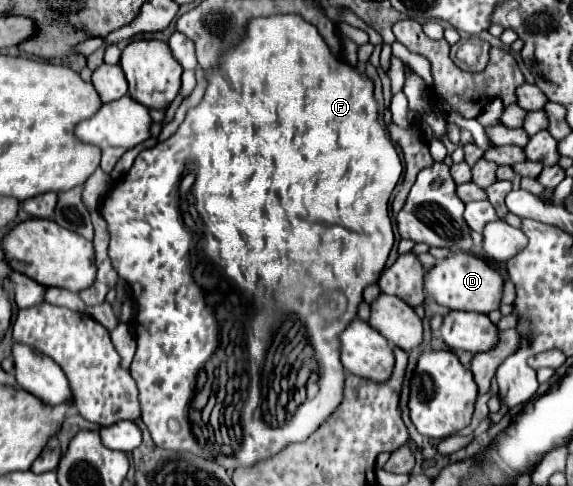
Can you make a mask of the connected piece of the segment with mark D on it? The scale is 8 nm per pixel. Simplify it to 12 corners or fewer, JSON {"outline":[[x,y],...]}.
{"outline":[[456,252],[426,270],[424,292],[446,308],[488,314],[502,276]]}

